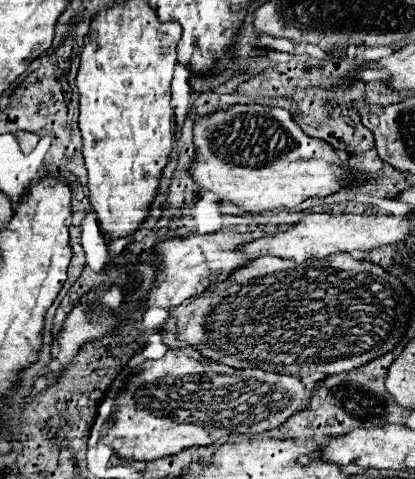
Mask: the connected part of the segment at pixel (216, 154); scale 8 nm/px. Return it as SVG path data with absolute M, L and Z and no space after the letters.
M234 104L204 116L194 122L196 166L188 172L204 190L214 192L224 202L236 204L244 212L264 212L274 208L294 208L312 196L326 196L348 184L348 154L336 152L328 142L304 134L284 108L262 104Z

